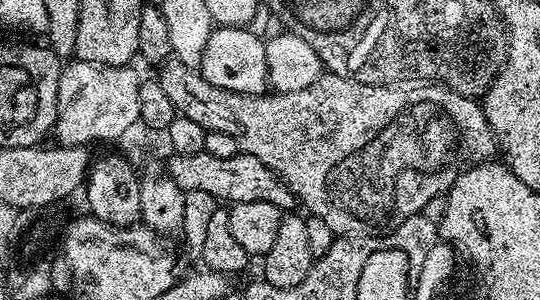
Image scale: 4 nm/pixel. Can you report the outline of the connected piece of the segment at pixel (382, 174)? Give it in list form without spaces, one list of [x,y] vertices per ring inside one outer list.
[[[174,60],[163,63],[158,71],[157,80],[164,92],[169,95],[169,100],[173,100],[176,111],[182,117],[197,120],[197,124],[201,124],[207,131],[229,132],[229,136],[233,136],[233,140],[237,140],[242,153],[257,156],[257,160],[261,160],[261,164],[265,164],[265,168],[272,170],[292,190],[298,205],[304,206],[302,209],[310,217],[325,220],[325,224],[329,224],[329,228],[336,236],[354,236],[356,234],[382,236],[391,233],[402,222],[409,220],[409,216],[422,214],[425,204],[429,204],[429,200],[446,195],[452,184],[455,183],[455,177],[461,173],[461,168],[468,164],[488,161],[494,155],[491,153],[496,153],[497,150],[497,143],[483,115],[482,105],[476,99],[467,98],[442,84],[415,84],[410,88],[370,86],[369,84],[361,84],[352,78],[342,78],[336,74],[324,73],[316,82],[309,84],[309,88],[301,88],[301,92],[238,94],[237,92],[229,92],[225,88],[217,88],[217,84],[209,84],[209,80],[205,80],[198,70]]]

